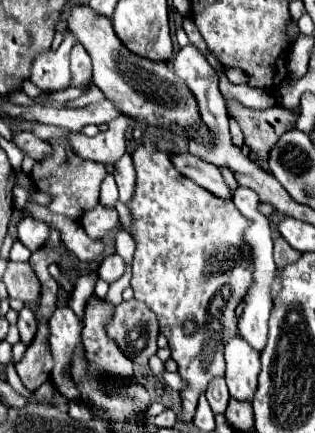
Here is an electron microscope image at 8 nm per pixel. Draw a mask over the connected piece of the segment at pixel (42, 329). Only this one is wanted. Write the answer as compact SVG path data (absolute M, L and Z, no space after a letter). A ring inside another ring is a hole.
M41 323L31 345L27 347L23 359L17 363L17 373L25 385L25 389L35 391L43 383L49 381L49 371L53 369L53 359L49 353L49 327Z

